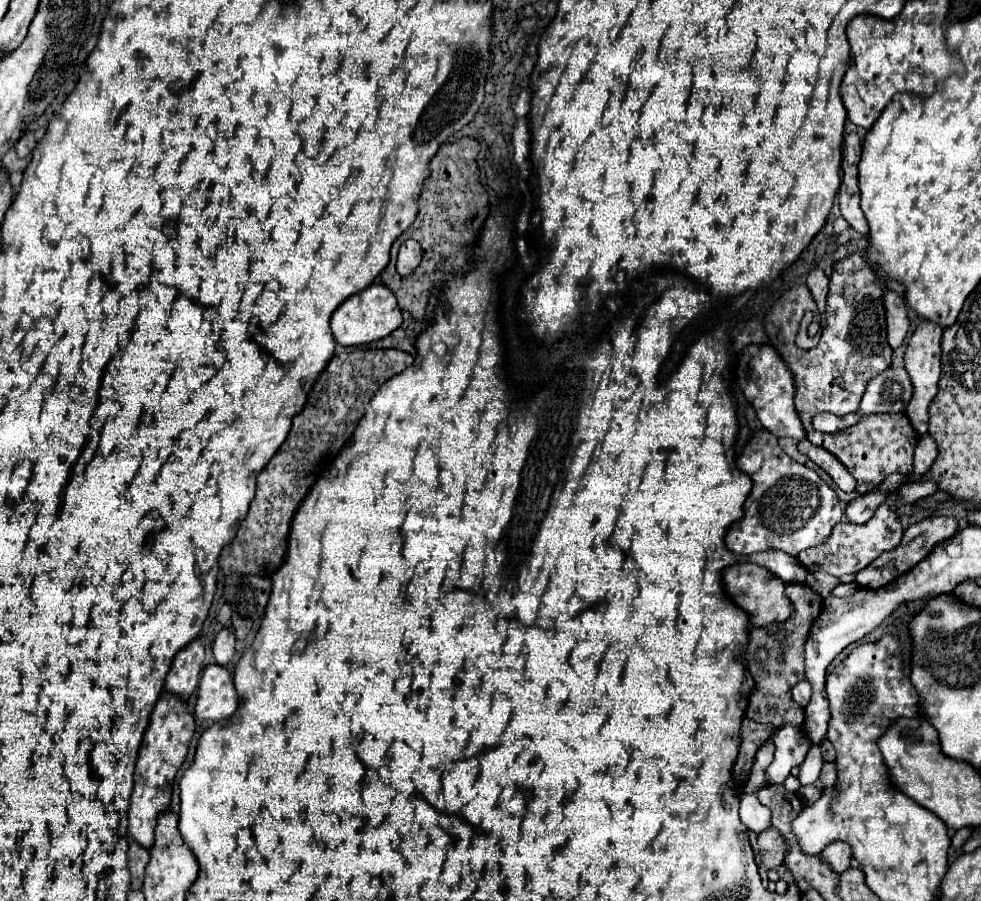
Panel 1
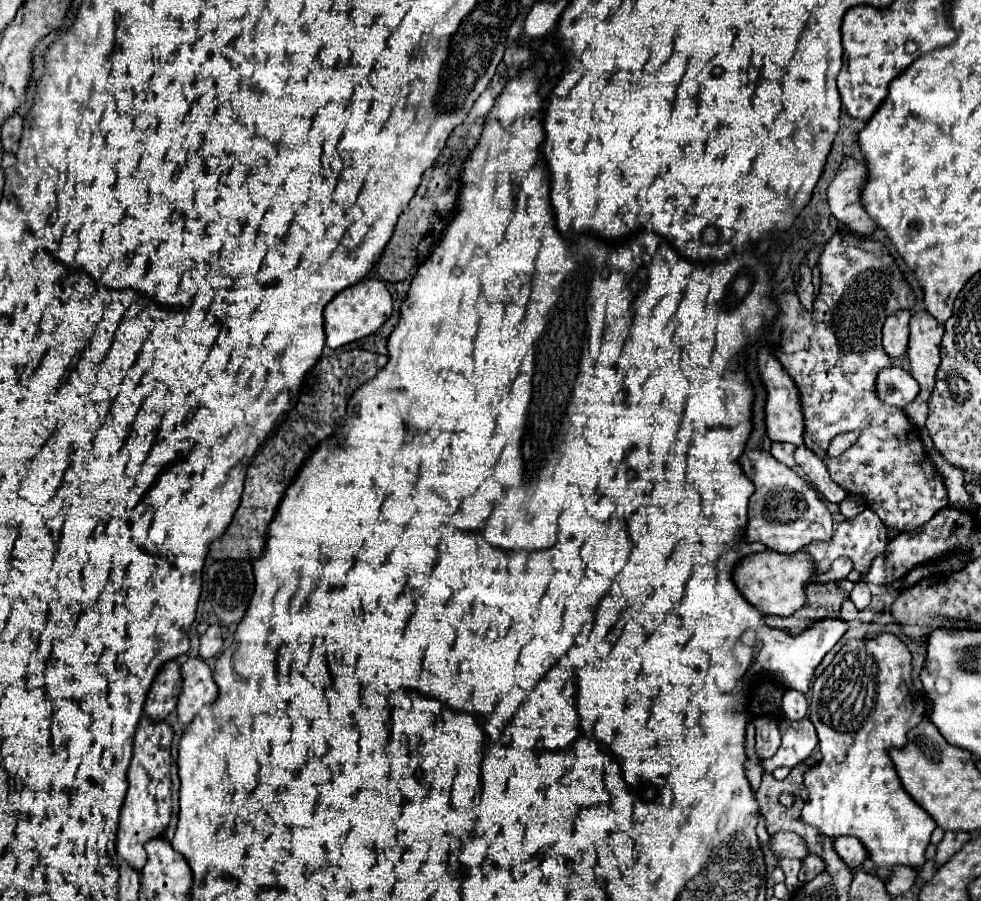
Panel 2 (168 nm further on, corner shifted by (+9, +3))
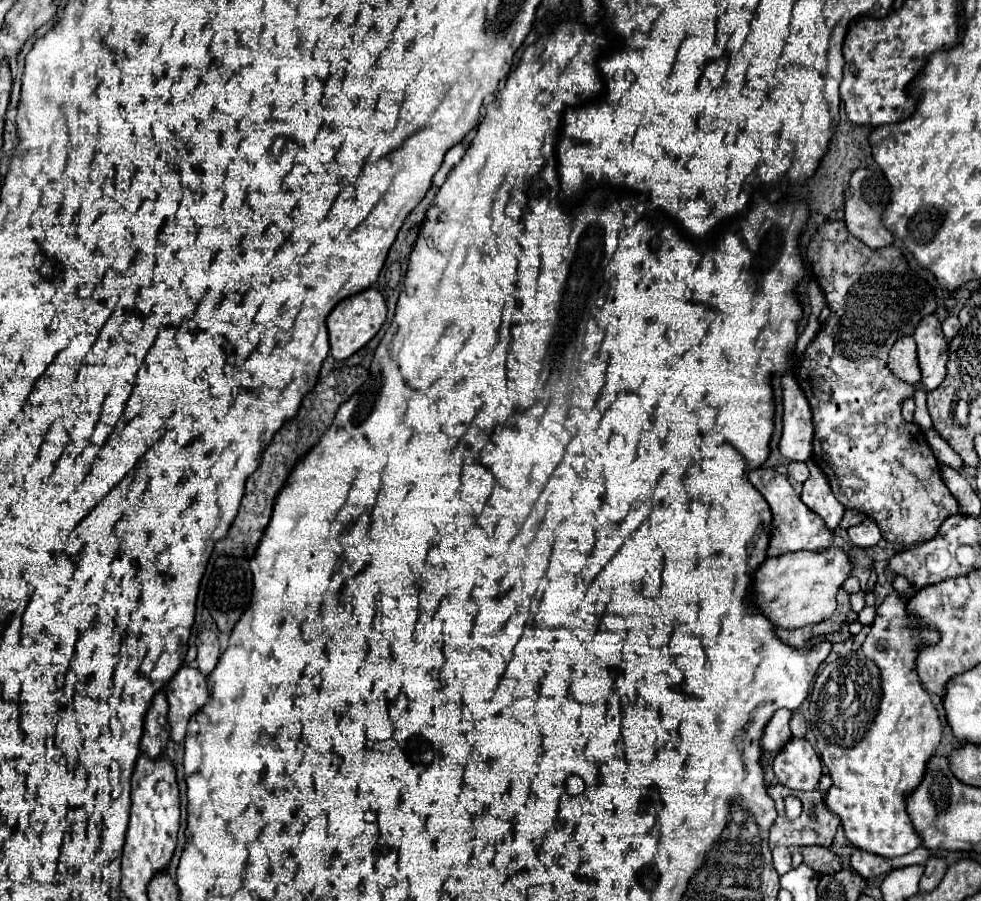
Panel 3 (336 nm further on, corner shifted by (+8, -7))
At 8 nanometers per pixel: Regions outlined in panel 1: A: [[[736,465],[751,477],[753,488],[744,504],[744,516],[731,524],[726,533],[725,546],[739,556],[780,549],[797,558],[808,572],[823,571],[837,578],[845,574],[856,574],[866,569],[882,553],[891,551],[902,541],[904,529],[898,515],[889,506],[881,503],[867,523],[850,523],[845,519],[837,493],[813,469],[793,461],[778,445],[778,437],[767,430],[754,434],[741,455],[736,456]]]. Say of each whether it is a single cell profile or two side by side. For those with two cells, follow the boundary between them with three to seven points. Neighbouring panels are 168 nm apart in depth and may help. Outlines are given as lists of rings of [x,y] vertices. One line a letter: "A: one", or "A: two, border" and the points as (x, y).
A: two, border (844, 519), (831, 530), (821, 544), (801, 550), (796, 555), (797, 557)

